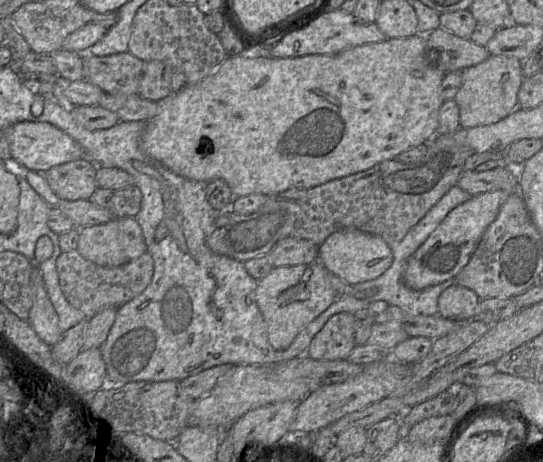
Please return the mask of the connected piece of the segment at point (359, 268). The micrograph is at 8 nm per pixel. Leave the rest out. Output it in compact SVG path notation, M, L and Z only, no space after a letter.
M355 228L337 230L319 245L318 250L318 262L329 274L336 275L351 285L379 277L390 267L392 261L392 249L384 239Z

